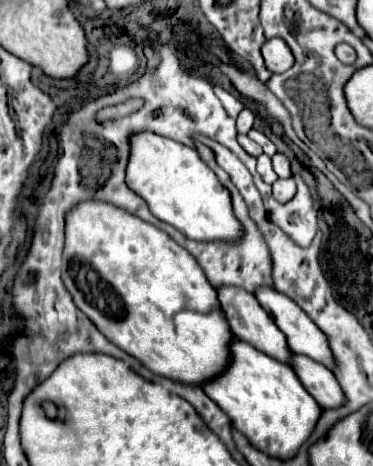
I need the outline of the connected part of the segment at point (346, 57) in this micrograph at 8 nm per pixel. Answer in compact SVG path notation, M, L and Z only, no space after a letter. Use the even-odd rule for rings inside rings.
M339 43L339 45L335 47L335 55L337 55L343 63L353 63L353 61L355 61L355 51L353 51L349 45L345 45L345 43Z

